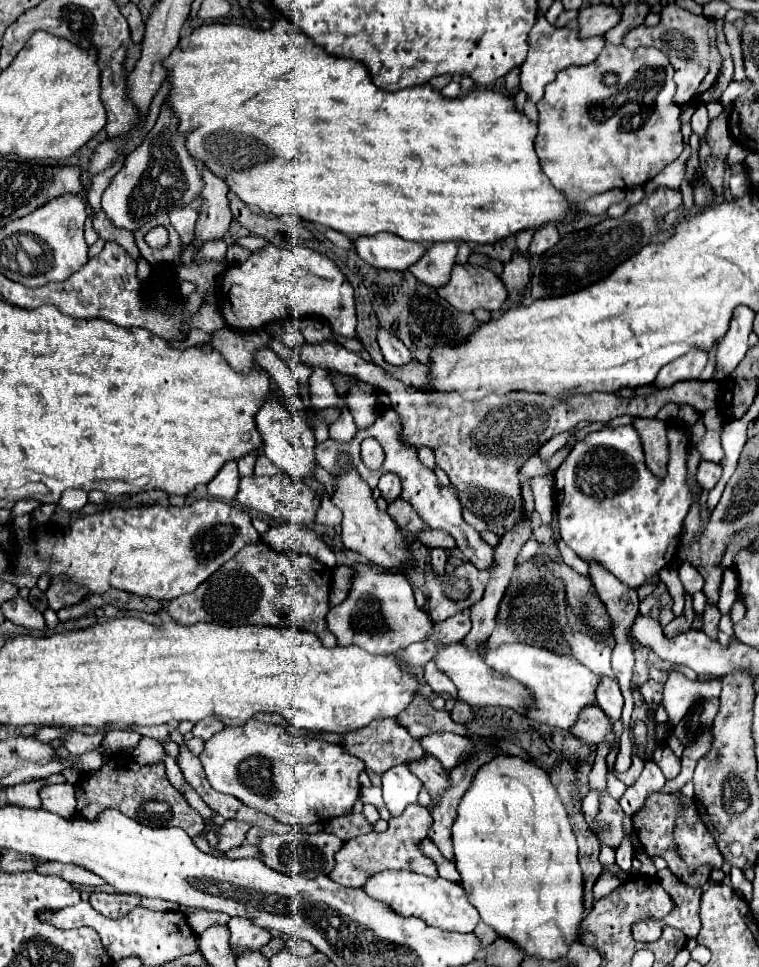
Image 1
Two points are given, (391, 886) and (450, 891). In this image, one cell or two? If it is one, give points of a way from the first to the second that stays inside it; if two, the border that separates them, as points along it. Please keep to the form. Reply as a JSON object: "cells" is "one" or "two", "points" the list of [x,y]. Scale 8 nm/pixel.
{"cells":"one","points":[[391,887]]}

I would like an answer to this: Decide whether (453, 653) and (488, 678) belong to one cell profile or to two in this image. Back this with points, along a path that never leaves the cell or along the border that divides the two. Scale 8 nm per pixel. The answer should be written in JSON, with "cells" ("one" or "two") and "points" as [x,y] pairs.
{"cells":"one","points":[[471,665]]}

